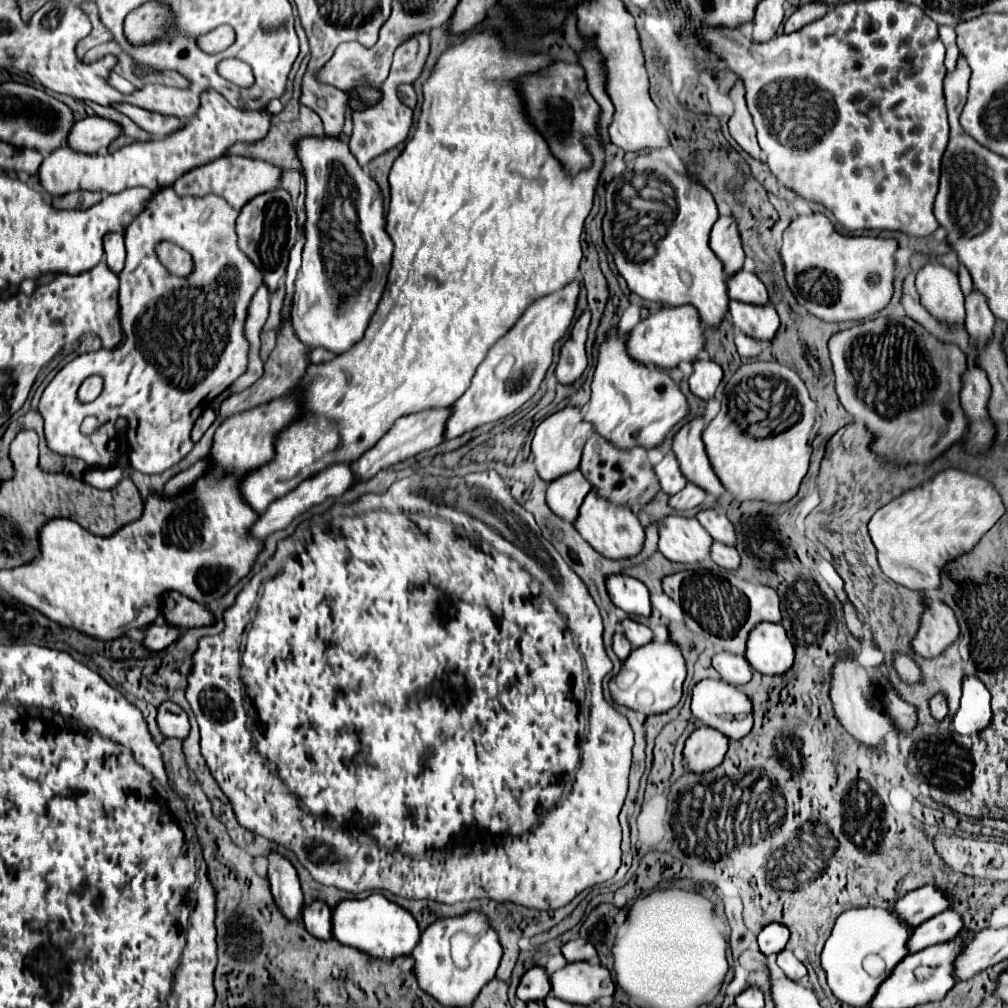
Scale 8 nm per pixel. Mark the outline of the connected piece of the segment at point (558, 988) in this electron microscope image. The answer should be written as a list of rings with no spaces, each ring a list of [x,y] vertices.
[[[573,962],[553,972],[549,980],[551,994],[573,1004],[591,1004],[595,998],[615,992],[611,972],[601,964],[591,966],[589,962]]]

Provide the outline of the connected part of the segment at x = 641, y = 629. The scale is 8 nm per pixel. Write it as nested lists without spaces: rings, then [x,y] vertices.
[[[625,616],[619,624],[621,624],[621,628],[623,628],[623,632],[629,638],[629,642],[631,642],[633,648],[637,648],[637,646],[649,642],[649,638],[653,638],[653,632],[647,626],[643,626],[641,622],[631,620],[629,616]]]

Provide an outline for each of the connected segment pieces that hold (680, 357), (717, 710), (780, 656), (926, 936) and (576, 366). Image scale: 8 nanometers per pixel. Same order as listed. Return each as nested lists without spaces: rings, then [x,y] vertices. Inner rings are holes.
[[[691,304],[665,306],[659,312],[645,318],[629,332],[627,350],[629,356],[641,360],[641,364],[655,364],[659,368],[675,368],[679,362],[695,362],[699,352],[705,350],[705,324]]]
[[[701,680],[693,688],[693,698],[691,698],[691,714],[701,720],[705,726],[711,726],[719,732],[723,732],[731,740],[743,738],[751,726],[753,726],[753,716],[751,716],[751,700],[733,684],[727,684],[723,680]]]
[[[759,622],[749,632],[745,658],[761,674],[783,674],[793,666],[793,644],[781,624]]]
[[[951,910],[939,912],[937,916],[925,920],[917,928],[913,928],[913,934],[907,940],[907,950],[909,950],[909,954],[915,954],[929,946],[949,942],[959,934],[961,928],[963,928],[963,922],[957,912],[951,912]]]
[[[583,310],[583,314],[577,318],[577,322],[571,328],[569,340],[559,350],[559,364],[557,364],[557,378],[563,384],[575,382],[583,370],[587,368],[587,356],[585,356],[585,340],[587,340],[587,328],[589,328],[591,312]]]

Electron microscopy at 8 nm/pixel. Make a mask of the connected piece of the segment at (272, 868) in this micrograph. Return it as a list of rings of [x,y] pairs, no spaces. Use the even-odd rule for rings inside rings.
[[[269,854],[269,884],[277,908],[287,920],[299,920],[303,912],[303,892],[299,878],[289,860],[279,854]]]

